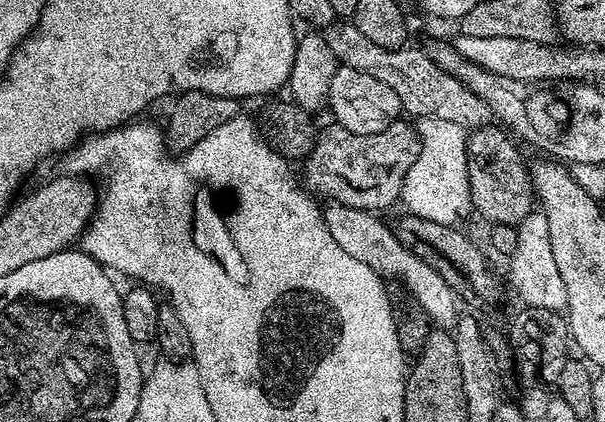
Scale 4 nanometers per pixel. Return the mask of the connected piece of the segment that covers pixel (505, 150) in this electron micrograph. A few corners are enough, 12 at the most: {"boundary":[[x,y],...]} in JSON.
{"boundary":[[503,126],[468,137],[472,211],[515,227],[532,172]]}

